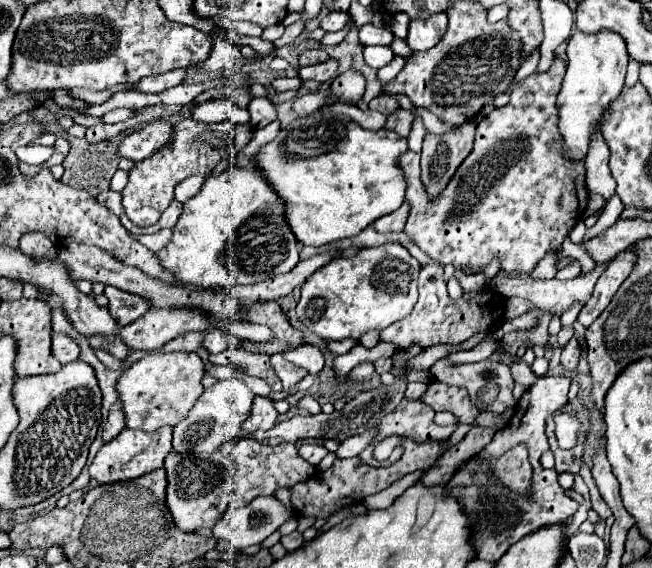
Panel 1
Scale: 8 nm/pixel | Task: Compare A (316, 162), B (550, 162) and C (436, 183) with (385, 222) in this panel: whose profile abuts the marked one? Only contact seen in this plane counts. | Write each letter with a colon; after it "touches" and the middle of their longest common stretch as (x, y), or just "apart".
A: touches (388, 212)
B: touches (409, 212)
C: apart

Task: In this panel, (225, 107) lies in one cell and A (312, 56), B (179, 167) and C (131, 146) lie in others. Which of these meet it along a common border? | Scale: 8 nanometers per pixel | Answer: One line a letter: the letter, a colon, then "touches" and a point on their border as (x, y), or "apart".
A: apart
B: touches (216, 122)
C: apart

